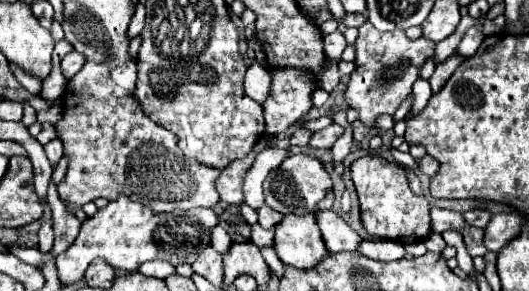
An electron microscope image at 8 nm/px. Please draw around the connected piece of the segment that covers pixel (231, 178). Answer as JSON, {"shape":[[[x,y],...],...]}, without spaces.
{"shape":[[[262,137],[254,149],[250,151],[250,155],[246,155],[244,159],[238,159],[234,163],[230,163],[226,169],[220,171],[218,175],[218,181],[214,183],[218,187],[218,193],[220,193],[220,199],[230,203],[230,205],[240,205],[244,203],[244,197],[242,197],[242,177],[246,173],[246,169],[252,165],[254,157],[264,149],[264,139]]]}

